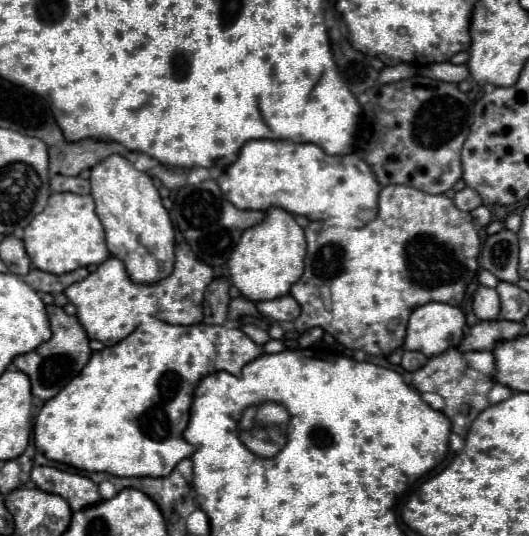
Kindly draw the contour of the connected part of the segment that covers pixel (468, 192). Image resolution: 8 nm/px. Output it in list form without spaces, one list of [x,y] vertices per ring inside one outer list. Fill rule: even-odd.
[[[466,187],[466,189],[462,189],[462,191],[456,193],[454,203],[456,203],[458,209],[462,209],[462,211],[472,211],[472,209],[476,209],[476,207],[482,203],[482,197],[480,197],[474,189]]]

